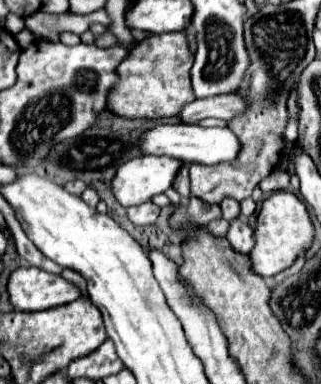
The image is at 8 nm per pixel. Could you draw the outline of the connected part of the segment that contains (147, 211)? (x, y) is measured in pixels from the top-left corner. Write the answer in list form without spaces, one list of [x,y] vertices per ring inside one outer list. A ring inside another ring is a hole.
[[[151,201],[147,203],[141,203],[141,205],[135,205],[135,207],[129,207],[127,209],[127,215],[129,219],[135,223],[135,225],[153,225],[159,217],[159,207]]]

